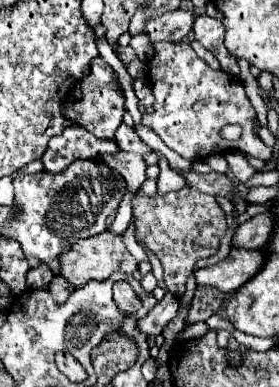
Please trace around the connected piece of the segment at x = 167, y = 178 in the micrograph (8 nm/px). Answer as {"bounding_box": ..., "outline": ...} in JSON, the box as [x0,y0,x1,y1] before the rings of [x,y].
{"bounding_box":[157,155,187,195],"outline":[[[161,155],[159,157],[159,169],[161,169],[161,175],[159,175],[159,179],[157,179],[157,193],[159,195],[163,195],[163,193],[169,193],[169,191],[179,191],[179,189],[183,189],[183,187],[187,187],[185,185],[185,179],[179,175],[179,173],[173,173],[171,169],[169,169],[169,163],[167,163],[167,159]]]}

